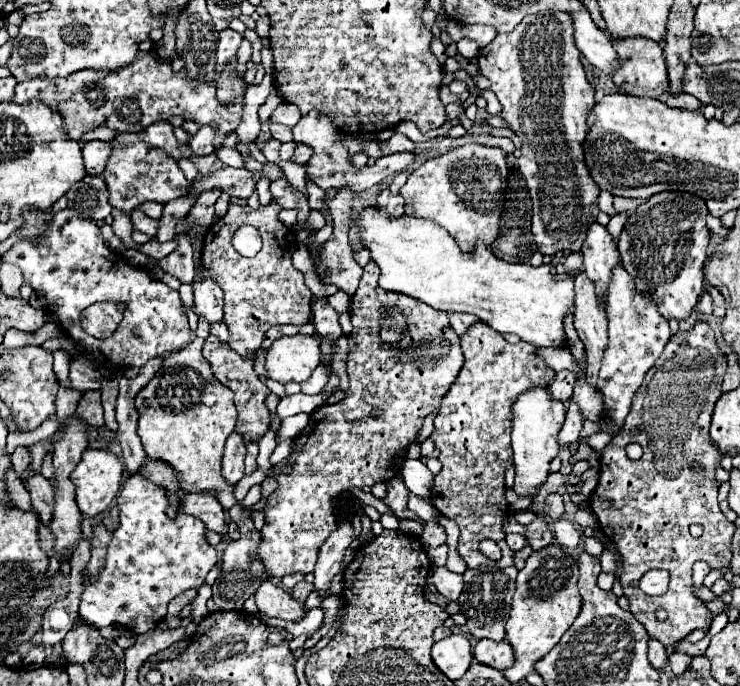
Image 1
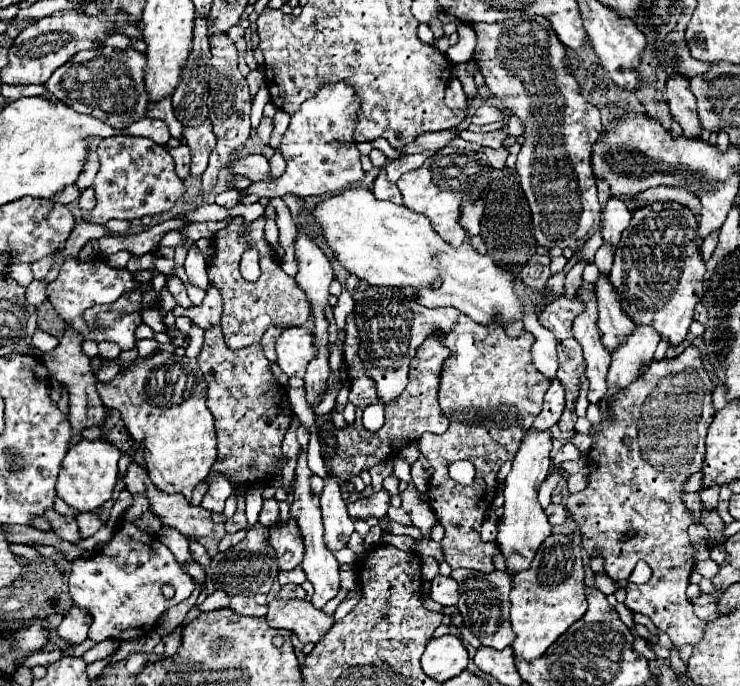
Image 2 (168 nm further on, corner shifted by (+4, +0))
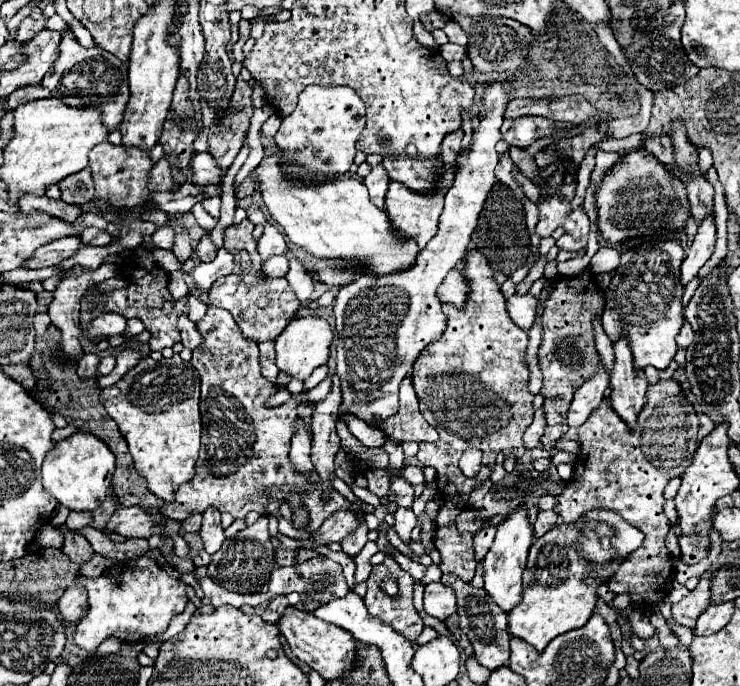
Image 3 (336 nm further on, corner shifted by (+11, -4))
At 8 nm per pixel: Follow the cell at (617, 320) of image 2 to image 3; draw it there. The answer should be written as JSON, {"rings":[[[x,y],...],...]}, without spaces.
{"rings":[[[625,339],[613,345],[615,369],[611,373],[611,405],[613,411],[633,429],[641,409],[647,405],[647,381],[643,371],[633,369],[633,355]]]}

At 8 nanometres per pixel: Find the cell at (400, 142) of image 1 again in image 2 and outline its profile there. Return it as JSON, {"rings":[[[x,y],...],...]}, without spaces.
{"rings":[[[440,131],[440,133],[426,133],[426,135],[420,135],[414,143],[410,145],[404,145],[404,153],[420,153],[420,151],[426,151],[426,149],[442,149],[448,145],[450,139],[454,139],[458,135],[458,131]]]}

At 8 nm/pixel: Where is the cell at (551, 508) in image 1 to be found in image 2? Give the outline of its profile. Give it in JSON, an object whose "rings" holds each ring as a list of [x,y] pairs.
{"rings":[[[550,503],[550,505],[546,507],[546,515],[548,515],[548,521],[550,521],[552,525],[560,525],[560,523],[566,521],[566,507],[564,507],[562,503],[560,503],[560,505]]]}

